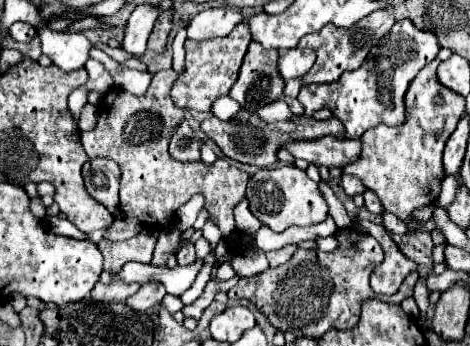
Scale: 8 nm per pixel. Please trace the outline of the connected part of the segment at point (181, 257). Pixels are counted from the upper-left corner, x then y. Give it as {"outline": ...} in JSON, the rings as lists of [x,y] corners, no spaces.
{"outline":[[[188,244],[184,246],[182,250],[176,252],[176,260],[178,260],[178,266],[188,266],[194,262],[194,244]]]}

